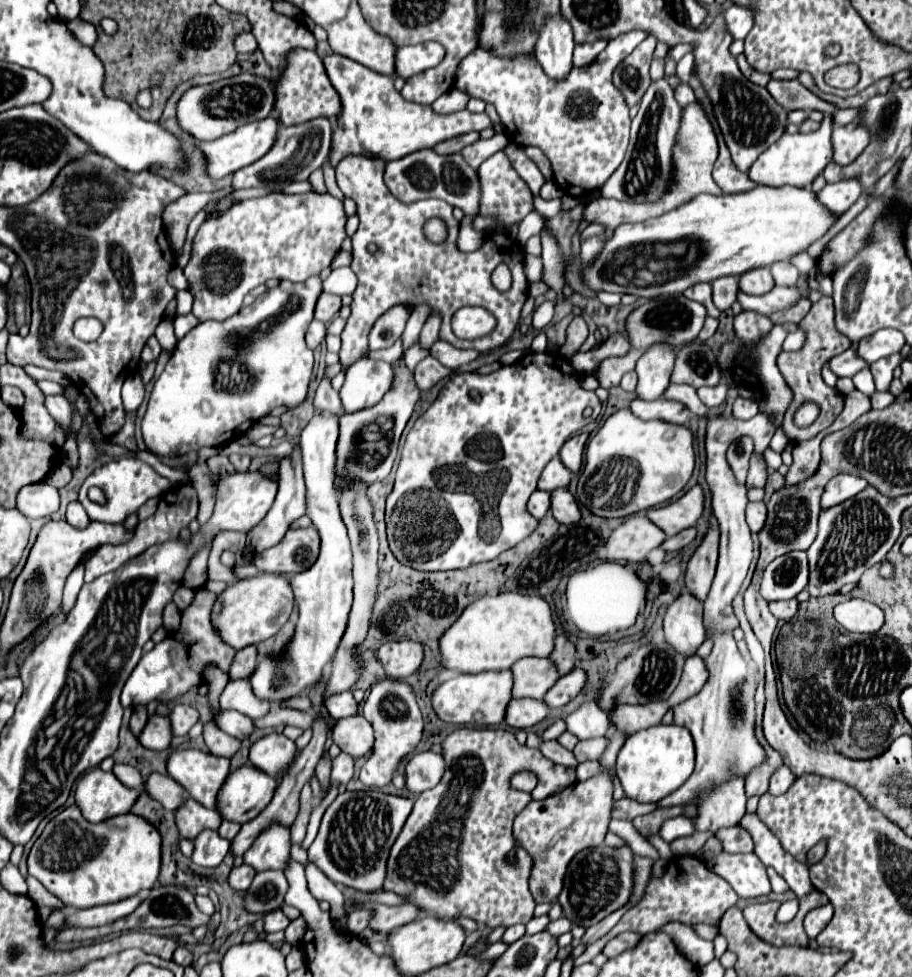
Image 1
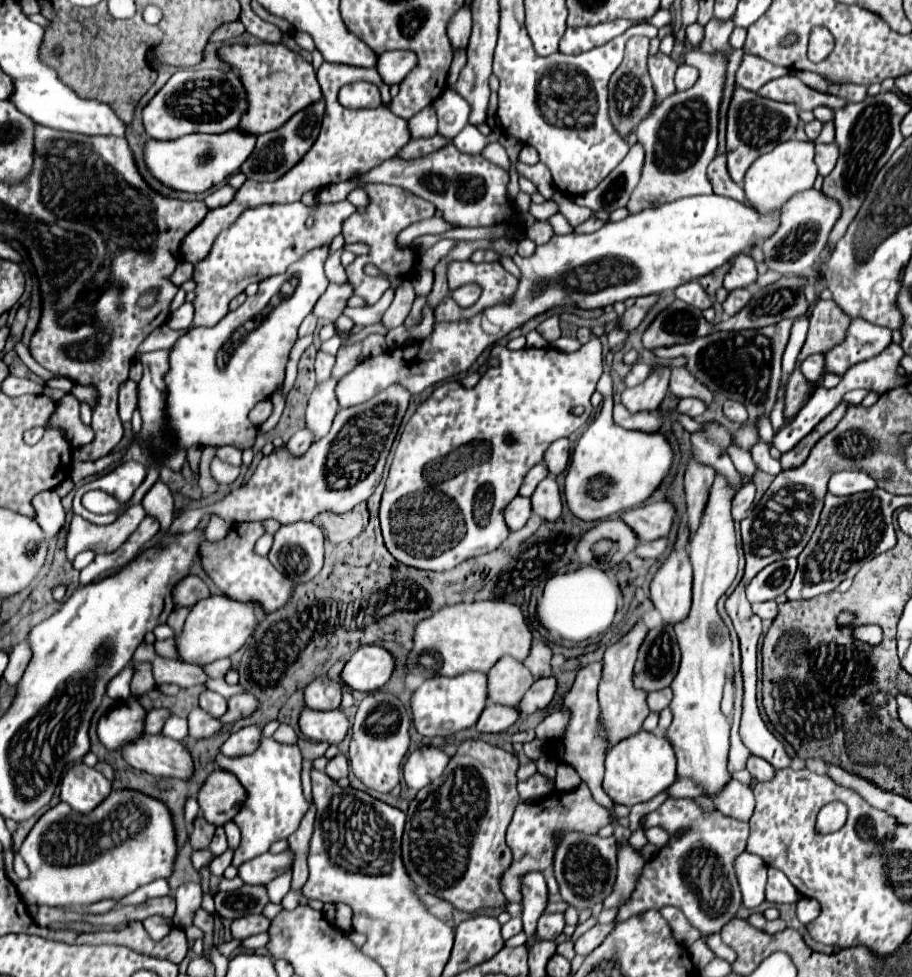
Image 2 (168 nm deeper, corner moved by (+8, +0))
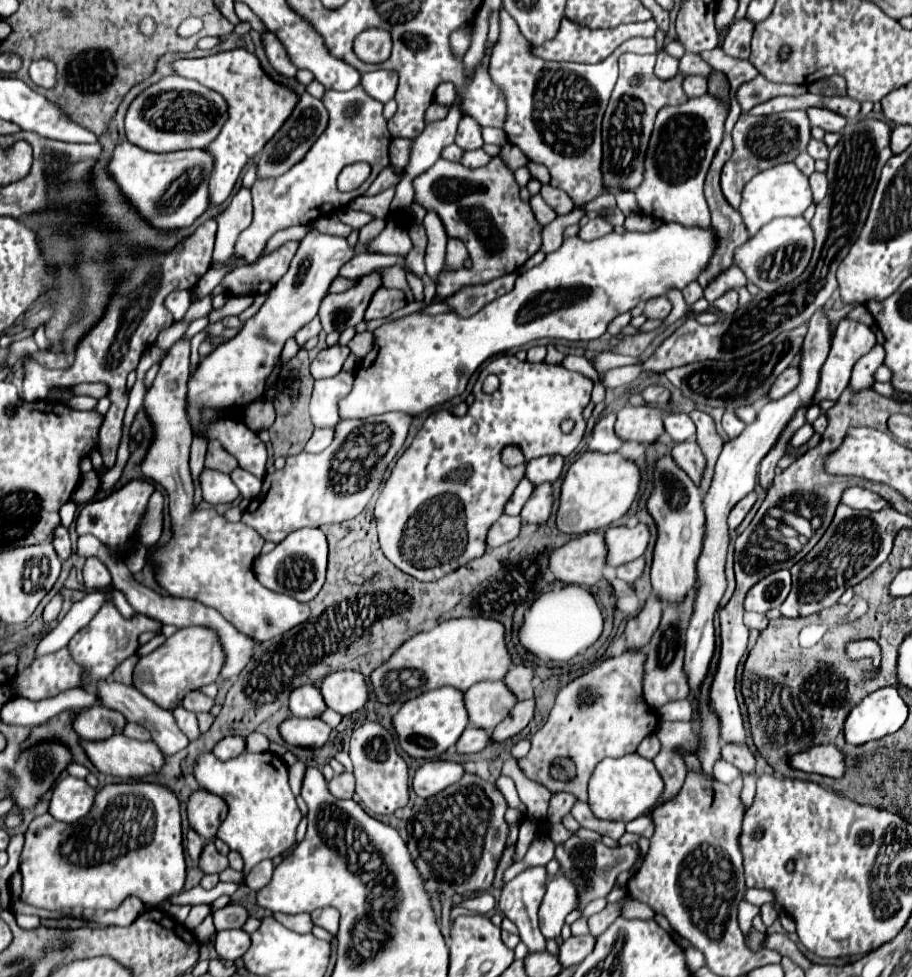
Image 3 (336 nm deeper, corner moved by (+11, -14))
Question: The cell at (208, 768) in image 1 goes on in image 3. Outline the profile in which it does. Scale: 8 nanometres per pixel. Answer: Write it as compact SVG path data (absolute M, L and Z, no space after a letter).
M123 733L101 743L81 741L81 747L97 771L115 777L143 777L163 767L163 753L153 741L133 741Z

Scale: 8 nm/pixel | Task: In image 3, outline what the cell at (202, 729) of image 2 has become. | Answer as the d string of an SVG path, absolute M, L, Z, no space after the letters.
M175 707L173 709L173 717L179 725L179 729L193 741L197 739L201 733L199 733L199 727L197 727L197 719L195 719L195 713L193 711L185 711L183 707Z

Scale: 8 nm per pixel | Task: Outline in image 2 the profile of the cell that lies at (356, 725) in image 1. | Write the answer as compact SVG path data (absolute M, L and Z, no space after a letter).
M304 709L300 713L300 729L312 741L340 745L348 735L350 721L340 709L334 711Z

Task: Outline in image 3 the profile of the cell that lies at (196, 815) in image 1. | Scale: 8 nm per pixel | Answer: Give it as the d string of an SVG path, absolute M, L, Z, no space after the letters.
M207 845L201 853L201 859L199 859L199 869L203 873L221 873L225 867L229 867L227 863L227 857L219 855L215 845Z

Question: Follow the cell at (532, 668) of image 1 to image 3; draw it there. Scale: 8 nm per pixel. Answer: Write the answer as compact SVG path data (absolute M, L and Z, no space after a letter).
M481 681L465 691L463 699L465 709L469 709L469 723L487 733L491 733L517 703L503 681Z

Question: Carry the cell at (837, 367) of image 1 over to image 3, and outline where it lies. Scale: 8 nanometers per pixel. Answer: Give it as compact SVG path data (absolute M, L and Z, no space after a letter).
M789 367L787 371L783 371L783 373L777 377L777 381L773 383L773 387L769 389L767 399L773 401L773 399L779 399L779 397L787 395L797 383L799 383L799 369L797 369L797 367Z

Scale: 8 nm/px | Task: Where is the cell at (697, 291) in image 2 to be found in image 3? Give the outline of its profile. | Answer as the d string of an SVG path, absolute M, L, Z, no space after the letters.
M697 281L683 289L683 297L685 297L685 301L687 301L689 305L693 305L697 299L701 299L701 295L703 295L703 289L701 289L701 285L699 285Z

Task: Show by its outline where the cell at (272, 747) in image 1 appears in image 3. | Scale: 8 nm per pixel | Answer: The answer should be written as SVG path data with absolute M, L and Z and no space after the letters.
M229 735L229 737L221 739L221 741L213 747L213 753L215 753L219 759L223 759L223 761L233 759L233 757L241 755L243 751L245 751L245 741L243 741L243 737L235 737L235 735Z

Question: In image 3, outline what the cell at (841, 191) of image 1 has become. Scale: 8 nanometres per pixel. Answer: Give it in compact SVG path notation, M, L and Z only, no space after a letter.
M777 217L757 235L749 239L749 243L741 245L733 255L735 265L745 273L745 277L755 283L763 291L777 291L779 287L795 281L807 267L813 253L813 231L803 217Z

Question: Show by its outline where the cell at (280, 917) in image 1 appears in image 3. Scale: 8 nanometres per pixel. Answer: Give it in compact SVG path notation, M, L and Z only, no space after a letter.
M227 929L227 931L217 931L213 945L219 959L235 961L243 957L243 953L249 949L251 939L243 929Z

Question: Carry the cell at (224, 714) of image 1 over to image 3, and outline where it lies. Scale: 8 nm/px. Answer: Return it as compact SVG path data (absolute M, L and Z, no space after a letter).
M191 691L185 695L183 699L183 707L193 711L193 713L199 713L199 711L209 711L213 707L213 699L207 697L205 693L201 691Z

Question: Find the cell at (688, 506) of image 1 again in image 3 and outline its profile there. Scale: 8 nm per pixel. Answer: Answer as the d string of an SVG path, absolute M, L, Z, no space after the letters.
M639 523L635 527L609 527L605 531L605 547L609 551L607 565L619 567L641 557L649 543L649 529Z

